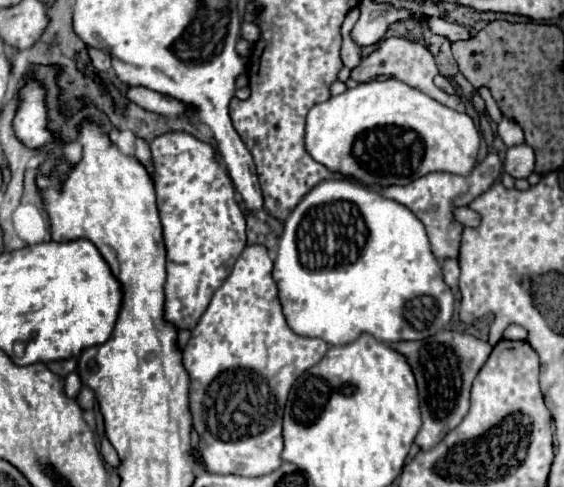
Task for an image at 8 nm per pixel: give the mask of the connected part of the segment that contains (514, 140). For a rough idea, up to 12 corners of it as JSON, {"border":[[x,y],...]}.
{"border":[[503,117],[497,131],[507,147],[523,143],[523,131]]}

